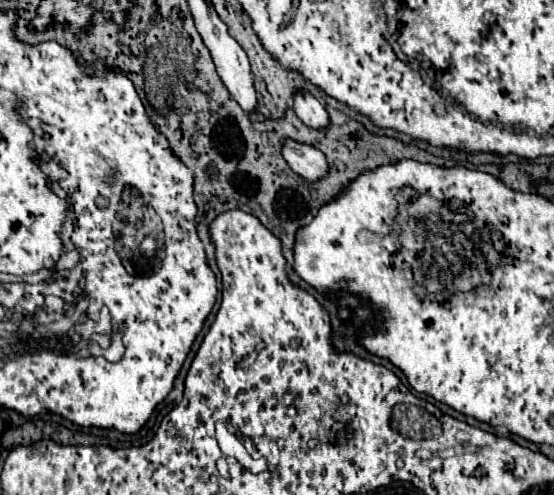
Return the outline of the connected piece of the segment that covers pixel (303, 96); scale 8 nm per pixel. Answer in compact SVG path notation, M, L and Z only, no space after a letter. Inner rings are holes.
M295 91L293 109L295 109L297 117L313 129L321 129L329 123L325 107L309 91Z

